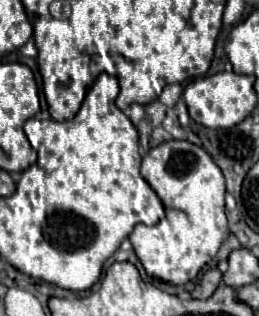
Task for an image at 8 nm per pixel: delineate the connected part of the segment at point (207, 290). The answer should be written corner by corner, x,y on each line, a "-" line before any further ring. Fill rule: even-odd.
212,268
212,270
208,270
208,272
200,278
200,282
196,284
196,288
194,288
190,294
192,294
192,298
206,300
206,298
210,298
210,294
218,288
220,282
222,282
222,274
220,274
216,268

